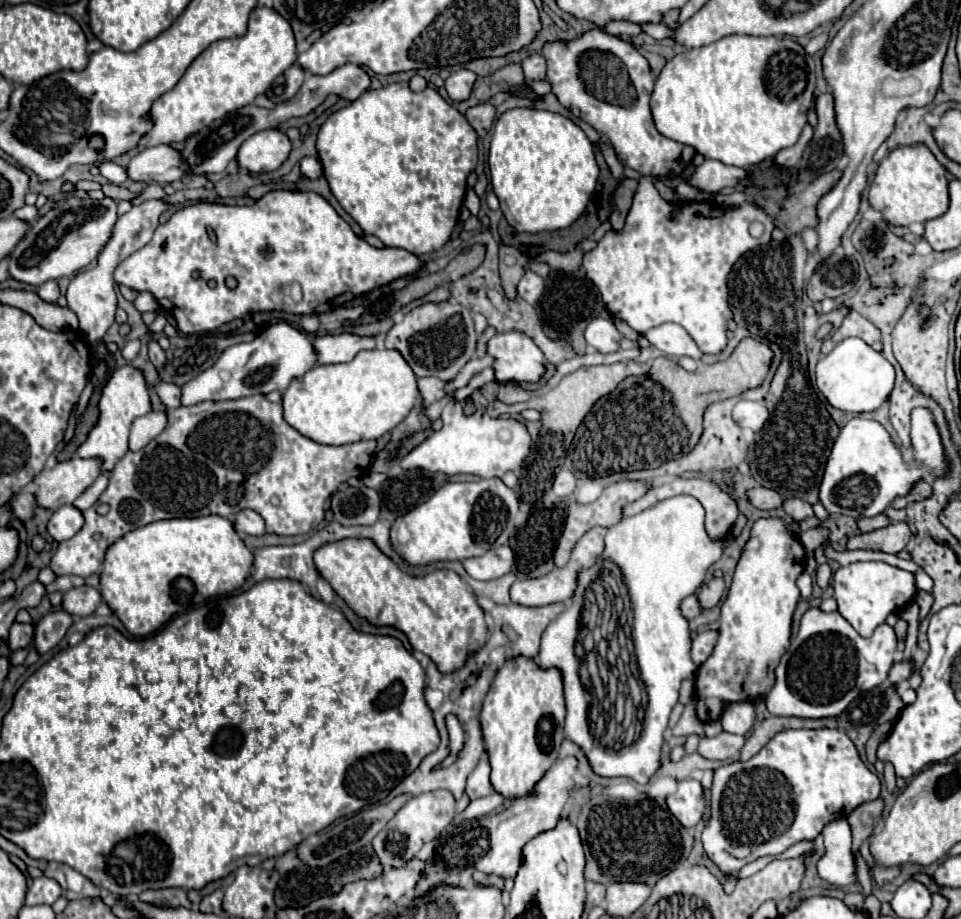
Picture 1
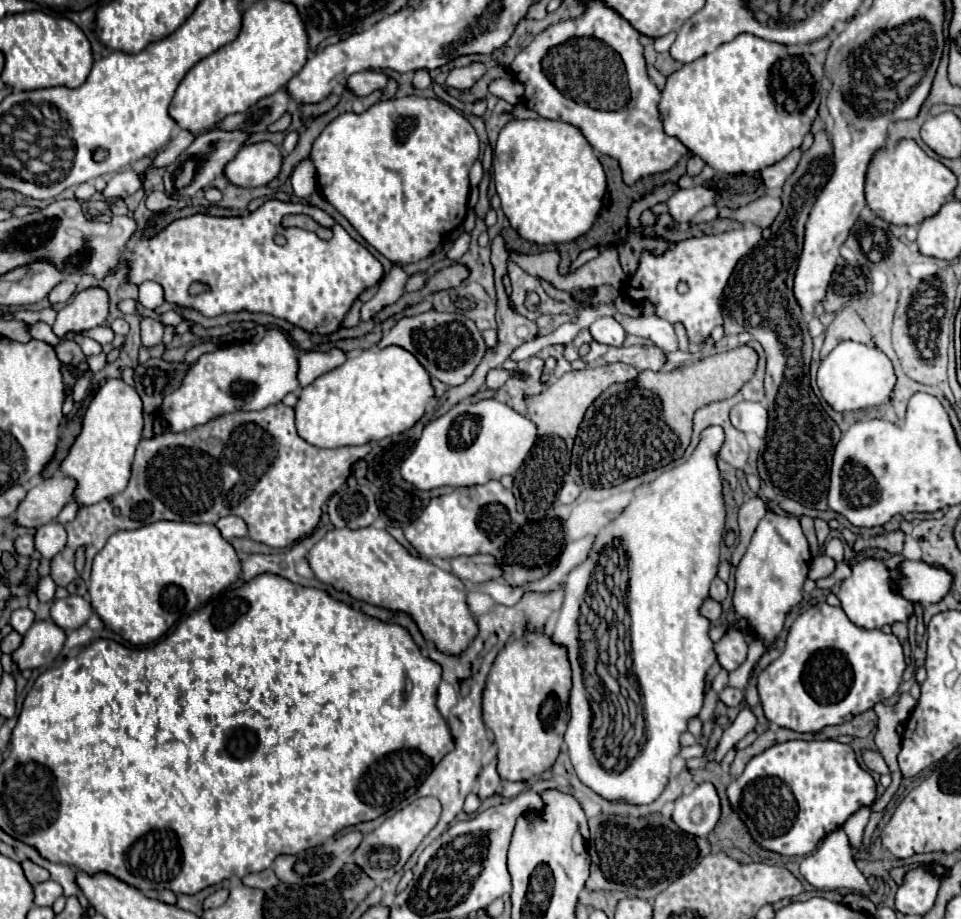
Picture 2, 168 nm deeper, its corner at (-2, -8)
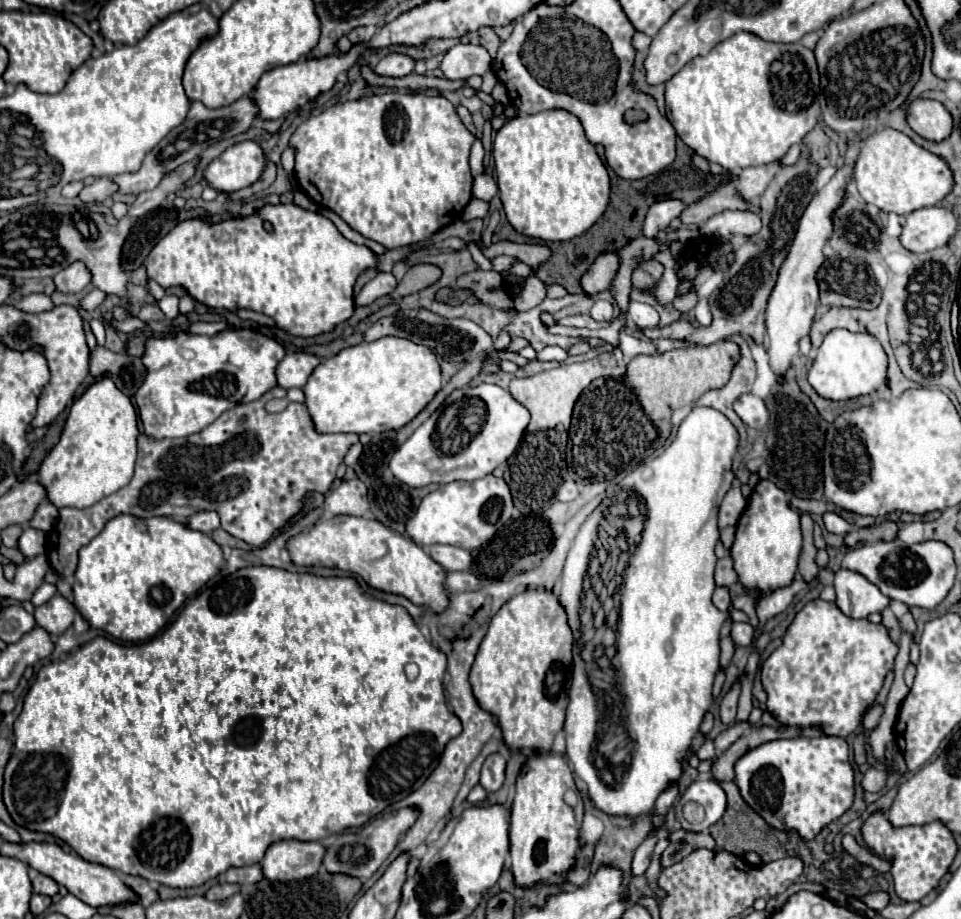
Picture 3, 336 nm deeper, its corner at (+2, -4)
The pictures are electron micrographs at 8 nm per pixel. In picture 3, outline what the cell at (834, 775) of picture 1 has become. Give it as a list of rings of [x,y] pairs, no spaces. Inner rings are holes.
[[[800,736],[766,742],[736,762],[734,782],[746,804],[770,826],[798,830],[804,840],[814,838],[854,802],[854,770],[848,762],[848,744],[840,736]]]

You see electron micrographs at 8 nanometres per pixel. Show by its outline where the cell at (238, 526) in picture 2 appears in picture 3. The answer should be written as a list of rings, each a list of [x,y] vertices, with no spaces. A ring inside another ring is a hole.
[[[196,512],[192,514],[192,518],[188,518],[184,522],[188,528],[192,530],[198,530],[202,534],[210,534],[214,532],[216,528],[220,528],[220,518],[216,512]]]

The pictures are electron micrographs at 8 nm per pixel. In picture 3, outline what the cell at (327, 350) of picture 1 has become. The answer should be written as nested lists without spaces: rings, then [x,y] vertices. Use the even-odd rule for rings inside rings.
[[[290,352],[286,354],[280,364],[276,366],[276,384],[284,390],[288,388],[302,388],[312,374],[312,370],[318,366],[320,358],[304,352]]]

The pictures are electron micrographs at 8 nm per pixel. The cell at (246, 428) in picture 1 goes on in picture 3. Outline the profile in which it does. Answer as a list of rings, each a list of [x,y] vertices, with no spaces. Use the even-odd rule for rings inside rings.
[[[282,388],[268,390],[262,398],[246,404],[238,404],[230,410],[226,410],[220,418],[216,418],[212,424],[208,424],[202,432],[176,438],[176,440],[154,440],[146,434],[140,434],[138,438],[138,462],[134,478],[128,486],[120,488],[118,492],[102,498],[100,502],[88,506],[88,508],[60,508],[60,516],[56,526],[52,528],[48,536],[48,560],[50,566],[56,570],[60,578],[66,578],[68,582],[74,580],[74,570],[78,564],[78,550],[92,542],[94,536],[102,532],[108,520],[112,520],[118,514],[132,514],[136,518],[154,518],[154,516],[166,516],[172,520],[186,520],[188,516],[202,512],[202,510],[216,510],[220,514],[222,526],[226,526],[226,532],[232,536],[240,536],[250,546],[262,546],[266,544],[294,514],[302,508],[302,498],[306,492],[316,490],[320,494],[328,492],[340,462],[344,460],[346,450],[358,442],[356,434],[320,434],[314,428],[312,416],[306,408],[306,404],[300,402],[288,402],[288,406],[282,412],[270,414],[266,412],[264,404],[272,398],[284,398],[286,392]]]

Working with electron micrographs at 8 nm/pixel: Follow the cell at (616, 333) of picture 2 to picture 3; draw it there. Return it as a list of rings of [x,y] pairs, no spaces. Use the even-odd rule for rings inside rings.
[[[596,300],[592,310],[590,310],[590,316],[598,322],[602,322],[602,320],[608,322],[612,318],[612,312],[614,312],[614,306],[610,300]]]

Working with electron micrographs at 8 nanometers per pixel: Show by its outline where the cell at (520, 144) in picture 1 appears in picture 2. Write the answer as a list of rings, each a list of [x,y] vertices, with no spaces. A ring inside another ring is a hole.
[[[510,120],[498,136],[492,160],[492,174],[496,192],[502,200],[502,210],[510,220],[510,226],[524,238],[536,244],[570,242],[588,232],[600,212],[606,192],[606,176],[600,160],[582,132],[562,120]]]

